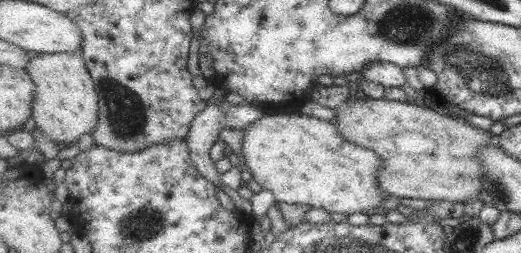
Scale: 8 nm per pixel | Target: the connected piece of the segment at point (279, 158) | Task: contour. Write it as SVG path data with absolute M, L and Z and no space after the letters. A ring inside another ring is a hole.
M275 114L275 115L263 115L257 121L249 124L244 128L246 134L244 134L244 142L242 142L243 160L252 174L252 182L258 183L262 190L270 190L274 193L277 202L288 204L301 204L310 205L311 207L322 208L332 212L341 212L344 214L356 214L356 212L364 213L365 211L374 210L376 206L382 206L382 200L386 196L390 195L387 192L382 192L381 186L377 181L377 172L380 166L384 166L384 161L381 159L381 155L376 154L369 147L358 146L357 143L346 140L346 136L342 135L342 132L338 131L338 124L331 122L324 122L315 117L298 114Z

